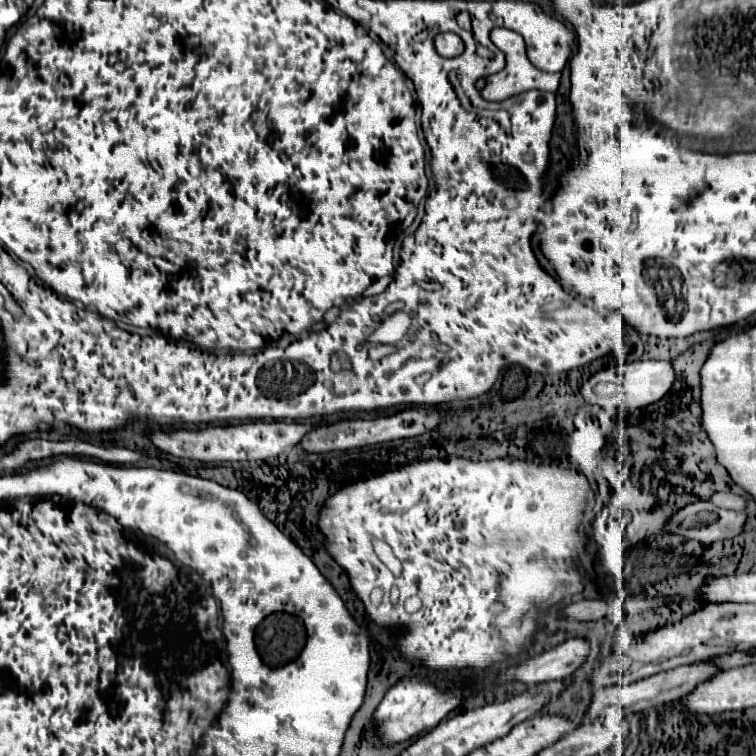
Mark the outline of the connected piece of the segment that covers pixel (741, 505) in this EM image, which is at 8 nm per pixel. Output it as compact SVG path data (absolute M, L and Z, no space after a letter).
M715 493L711 497L713 503L717 503L719 507L723 509L737 509L737 511L747 511L747 499L741 497L741 495L735 495L735 493Z

